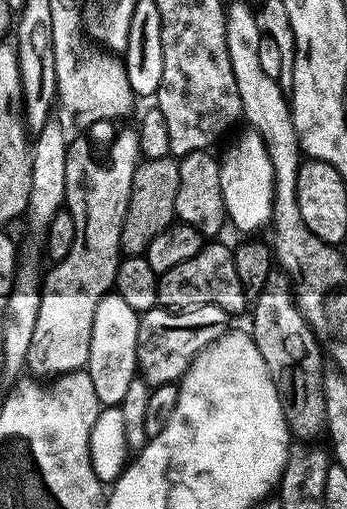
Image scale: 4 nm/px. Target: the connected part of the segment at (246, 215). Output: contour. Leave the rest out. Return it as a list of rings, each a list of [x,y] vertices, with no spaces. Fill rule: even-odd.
[[[248,127],[229,145],[225,154],[220,154],[219,187],[223,191],[225,212],[231,225],[243,229],[251,235],[255,229],[261,229],[270,224],[273,216],[273,169],[268,157],[264,139]]]

